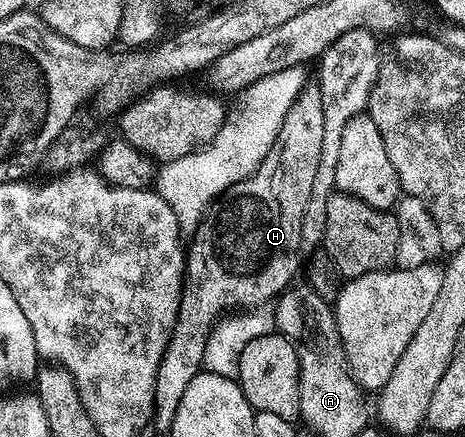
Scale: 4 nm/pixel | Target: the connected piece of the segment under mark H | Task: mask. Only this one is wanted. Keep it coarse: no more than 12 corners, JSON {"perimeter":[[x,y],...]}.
{"perimeter":[[306,82],[247,178],[187,243],[155,407],[173,416],[230,309],[274,300],[319,169]]}

